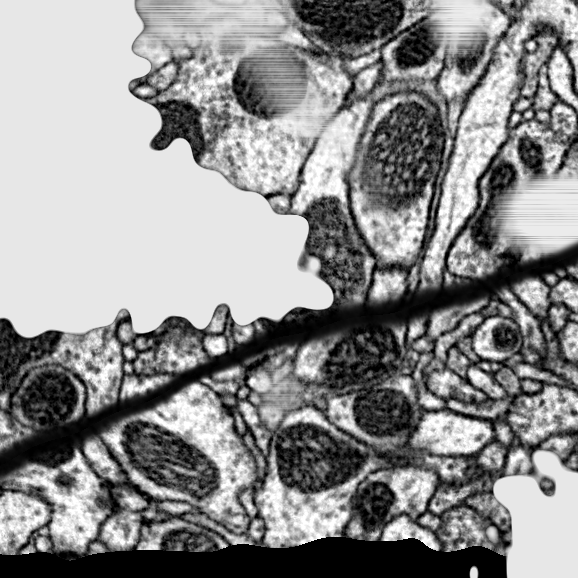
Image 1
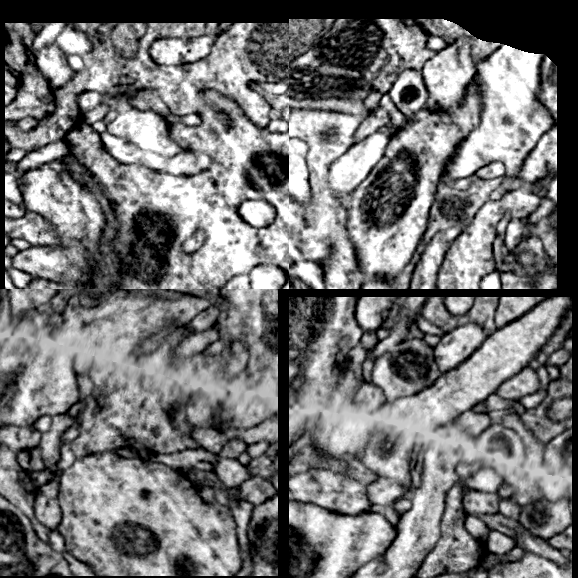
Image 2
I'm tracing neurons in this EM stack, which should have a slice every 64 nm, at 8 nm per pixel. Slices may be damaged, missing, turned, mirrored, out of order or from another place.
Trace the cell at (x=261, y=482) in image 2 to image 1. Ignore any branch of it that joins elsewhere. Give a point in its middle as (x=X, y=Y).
(x=270, y=416)

